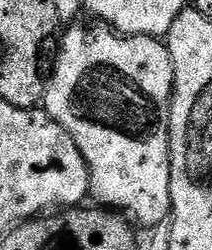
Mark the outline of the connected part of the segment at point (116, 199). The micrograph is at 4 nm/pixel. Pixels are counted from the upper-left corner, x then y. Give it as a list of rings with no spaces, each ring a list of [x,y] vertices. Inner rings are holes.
[[[98,20],[77,25],[68,25],[62,35],[42,105],[77,144],[91,174],[90,197],[104,207],[126,212],[140,227],[152,228],[159,221],[168,220],[171,213],[171,141],[167,121],[171,118],[171,93],[175,87],[173,60],[160,39],[120,34]]]

